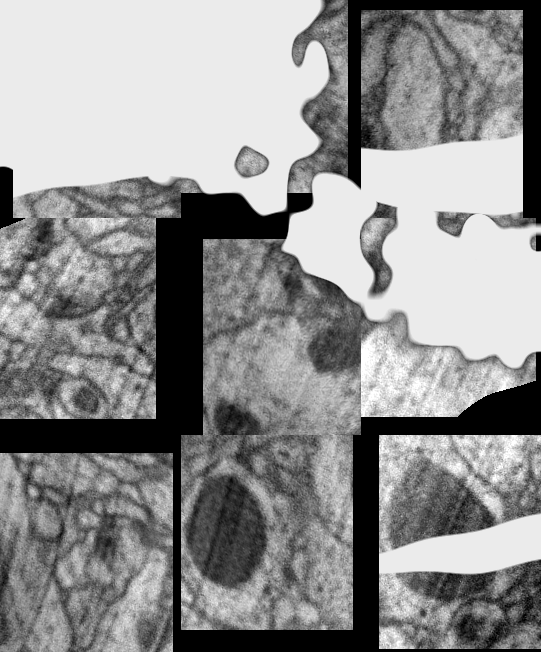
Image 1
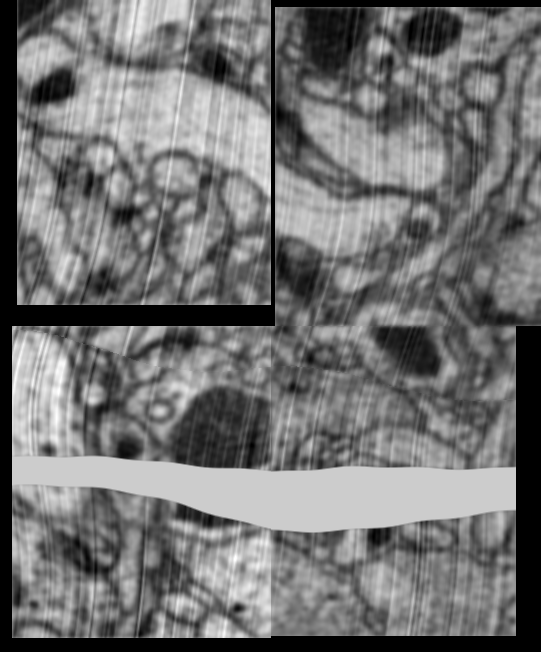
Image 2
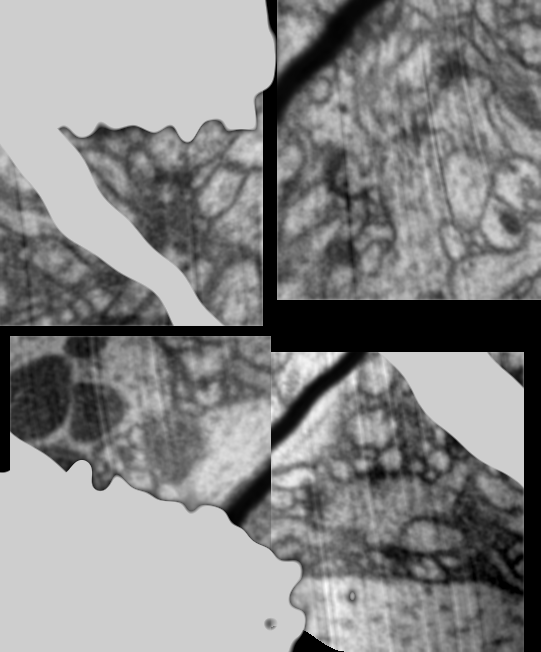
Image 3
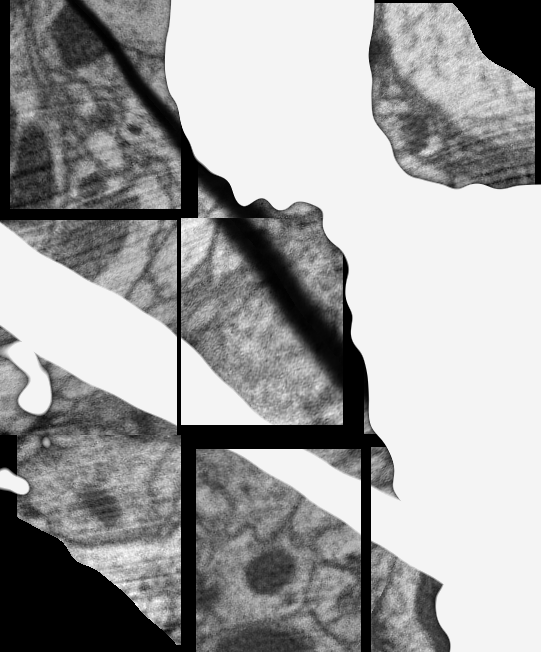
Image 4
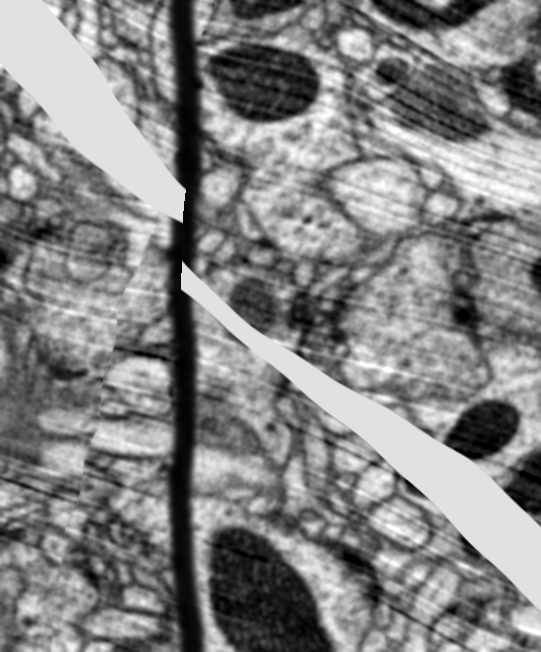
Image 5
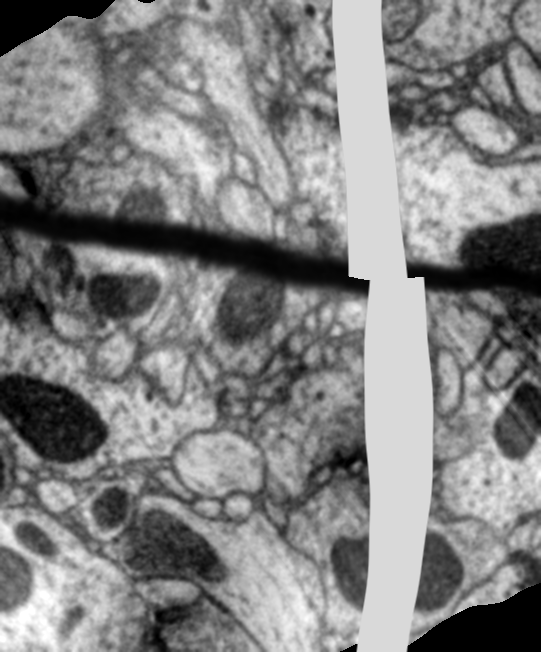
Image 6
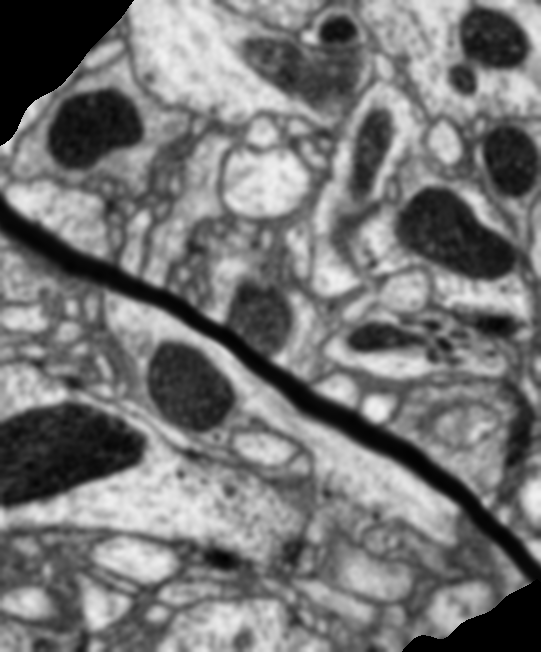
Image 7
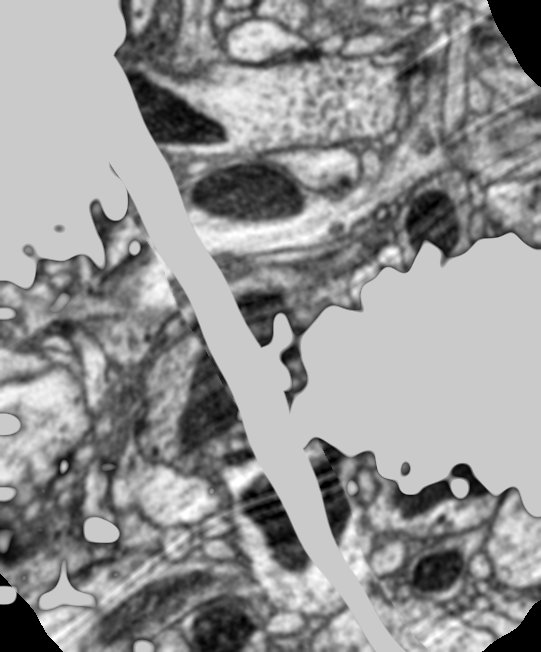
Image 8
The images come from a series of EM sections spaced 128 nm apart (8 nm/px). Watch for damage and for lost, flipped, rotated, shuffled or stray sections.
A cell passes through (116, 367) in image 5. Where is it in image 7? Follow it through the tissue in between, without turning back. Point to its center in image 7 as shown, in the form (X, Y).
(262, 449)

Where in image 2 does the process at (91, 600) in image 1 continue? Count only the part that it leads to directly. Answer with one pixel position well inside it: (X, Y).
(59, 151)

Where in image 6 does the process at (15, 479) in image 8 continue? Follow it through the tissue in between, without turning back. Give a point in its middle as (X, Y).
(507, 472)

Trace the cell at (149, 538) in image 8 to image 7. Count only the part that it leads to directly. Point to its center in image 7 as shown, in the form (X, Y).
(195, 213)

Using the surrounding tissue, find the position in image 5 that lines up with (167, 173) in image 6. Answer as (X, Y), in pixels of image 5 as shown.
(79, 367)

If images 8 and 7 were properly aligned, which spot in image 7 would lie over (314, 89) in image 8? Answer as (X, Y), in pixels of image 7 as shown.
(235, 521)

